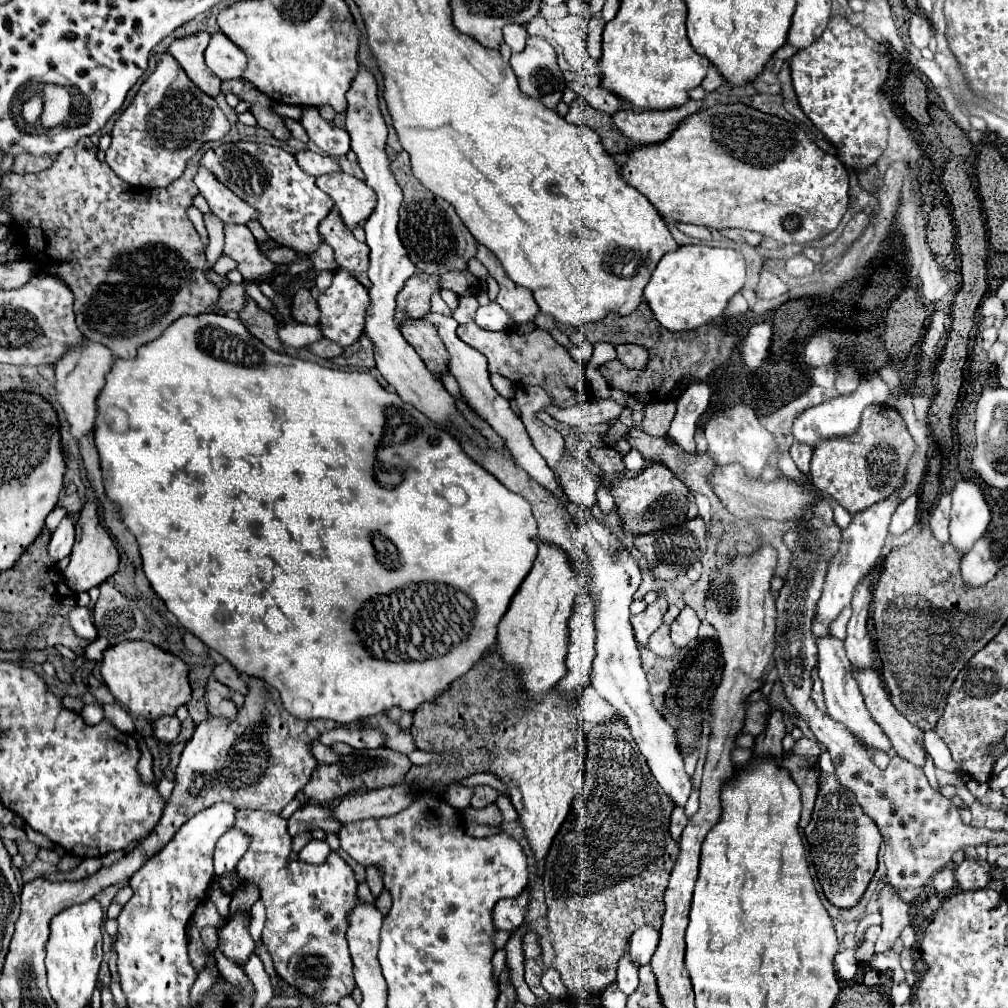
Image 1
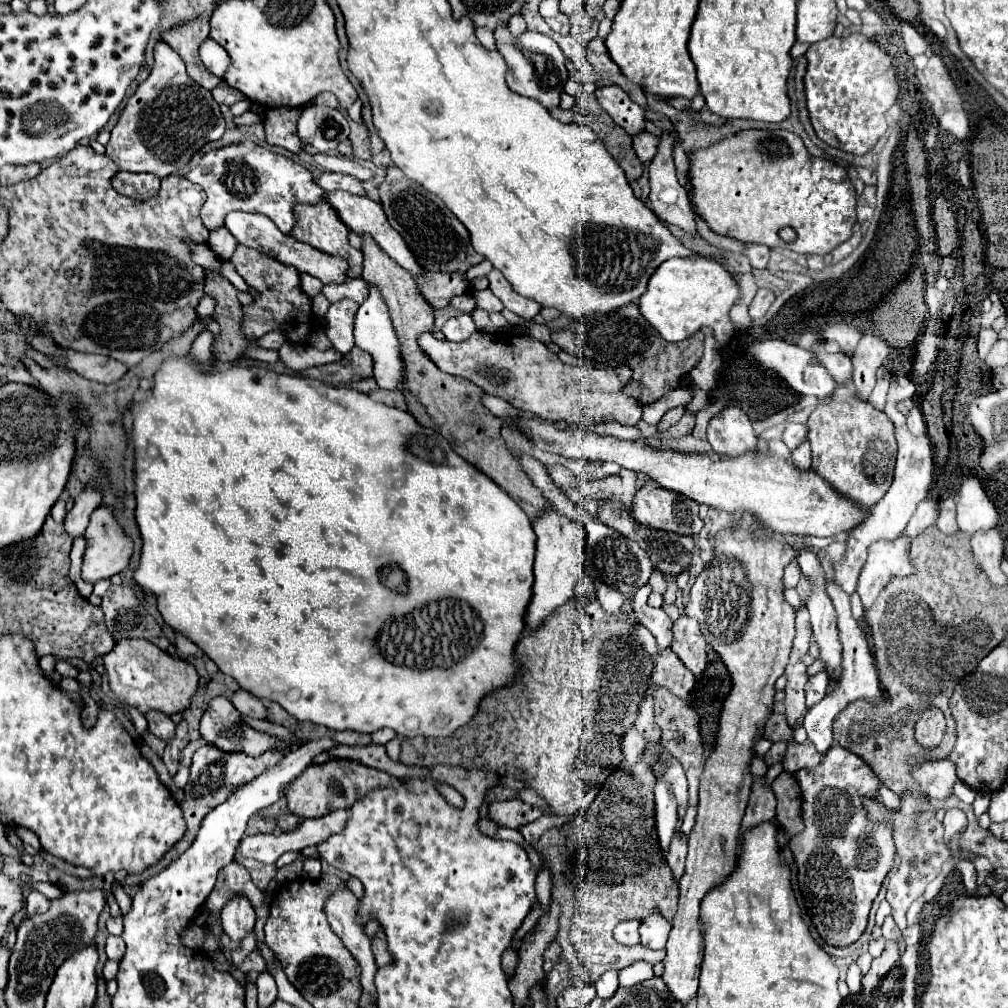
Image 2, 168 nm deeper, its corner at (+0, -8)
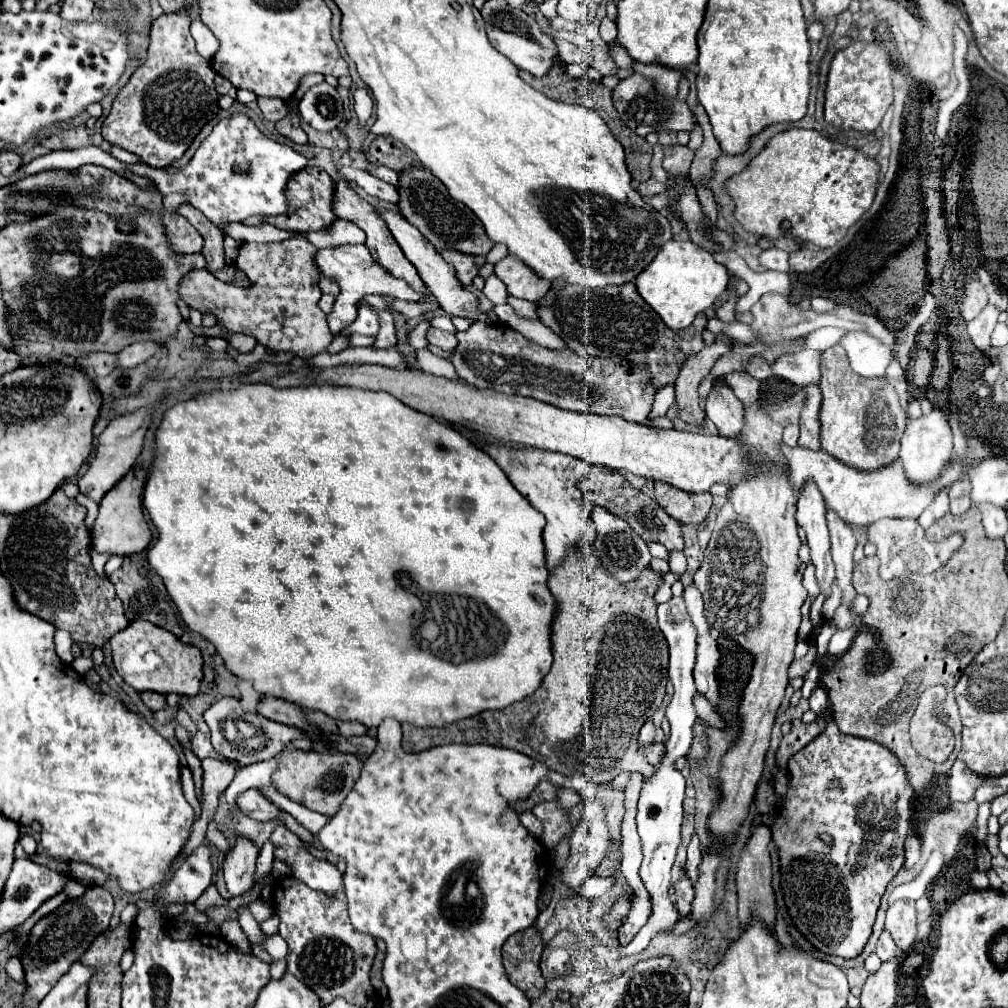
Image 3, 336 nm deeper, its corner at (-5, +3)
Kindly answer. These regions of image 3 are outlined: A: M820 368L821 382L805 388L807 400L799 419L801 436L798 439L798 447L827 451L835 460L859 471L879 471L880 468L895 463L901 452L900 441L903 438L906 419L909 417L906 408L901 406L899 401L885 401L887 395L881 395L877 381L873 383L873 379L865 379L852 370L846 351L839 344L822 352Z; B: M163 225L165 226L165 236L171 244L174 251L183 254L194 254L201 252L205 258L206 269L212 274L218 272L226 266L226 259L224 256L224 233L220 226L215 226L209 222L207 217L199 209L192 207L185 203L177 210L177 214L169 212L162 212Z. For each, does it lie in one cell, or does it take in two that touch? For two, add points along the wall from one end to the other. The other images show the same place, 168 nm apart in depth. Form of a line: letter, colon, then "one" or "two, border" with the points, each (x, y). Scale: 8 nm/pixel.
A: two, border (818, 384), (821, 396), (818, 408), (819, 441), (822, 449)
B: two, border (177, 214), (183, 216), (201, 235), (203, 239), (201, 251)

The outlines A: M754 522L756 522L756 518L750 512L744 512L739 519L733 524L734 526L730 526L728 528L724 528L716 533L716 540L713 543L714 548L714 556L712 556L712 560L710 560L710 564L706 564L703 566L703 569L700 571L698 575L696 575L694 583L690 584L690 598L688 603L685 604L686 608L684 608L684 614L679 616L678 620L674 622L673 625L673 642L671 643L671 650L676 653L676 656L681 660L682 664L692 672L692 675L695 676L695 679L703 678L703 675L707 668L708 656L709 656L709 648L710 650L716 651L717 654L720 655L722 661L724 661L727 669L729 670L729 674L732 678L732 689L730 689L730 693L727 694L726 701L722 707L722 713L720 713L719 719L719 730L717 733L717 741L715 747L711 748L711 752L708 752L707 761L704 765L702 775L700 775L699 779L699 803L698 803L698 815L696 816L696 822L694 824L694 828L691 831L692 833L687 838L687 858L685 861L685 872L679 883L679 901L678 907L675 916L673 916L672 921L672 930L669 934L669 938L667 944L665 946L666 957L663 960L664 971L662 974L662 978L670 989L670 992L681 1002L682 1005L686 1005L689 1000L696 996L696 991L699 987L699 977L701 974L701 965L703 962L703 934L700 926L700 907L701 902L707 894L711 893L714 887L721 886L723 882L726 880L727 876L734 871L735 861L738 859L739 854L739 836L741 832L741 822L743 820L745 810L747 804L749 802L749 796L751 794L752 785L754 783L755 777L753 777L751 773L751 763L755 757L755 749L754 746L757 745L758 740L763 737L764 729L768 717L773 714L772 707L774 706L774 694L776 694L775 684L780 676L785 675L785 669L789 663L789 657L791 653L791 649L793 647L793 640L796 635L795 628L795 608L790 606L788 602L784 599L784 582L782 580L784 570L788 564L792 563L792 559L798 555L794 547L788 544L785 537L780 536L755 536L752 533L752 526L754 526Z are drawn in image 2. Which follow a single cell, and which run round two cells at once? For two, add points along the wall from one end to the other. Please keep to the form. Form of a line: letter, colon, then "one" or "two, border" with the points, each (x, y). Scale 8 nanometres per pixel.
A: two, border (684, 613), (692, 616), (698, 622), (699, 630), (709, 647)

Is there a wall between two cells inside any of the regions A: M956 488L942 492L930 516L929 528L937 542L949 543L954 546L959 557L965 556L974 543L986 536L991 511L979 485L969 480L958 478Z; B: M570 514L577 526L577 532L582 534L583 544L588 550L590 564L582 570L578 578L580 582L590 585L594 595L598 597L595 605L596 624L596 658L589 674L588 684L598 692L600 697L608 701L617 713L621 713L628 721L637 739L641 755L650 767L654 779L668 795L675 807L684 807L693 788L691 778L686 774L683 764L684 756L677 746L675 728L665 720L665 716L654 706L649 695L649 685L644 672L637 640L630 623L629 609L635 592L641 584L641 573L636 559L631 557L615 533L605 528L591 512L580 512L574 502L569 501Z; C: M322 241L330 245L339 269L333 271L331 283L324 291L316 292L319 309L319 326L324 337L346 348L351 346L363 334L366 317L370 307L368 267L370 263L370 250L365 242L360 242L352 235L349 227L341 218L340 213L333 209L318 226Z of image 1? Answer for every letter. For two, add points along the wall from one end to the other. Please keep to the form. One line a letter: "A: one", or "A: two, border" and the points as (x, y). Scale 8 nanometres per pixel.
A: two, border (949, 491), (949, 517), (949, 542)
B: one
C: two, border (339, 268), (347, 270), (368, 291)

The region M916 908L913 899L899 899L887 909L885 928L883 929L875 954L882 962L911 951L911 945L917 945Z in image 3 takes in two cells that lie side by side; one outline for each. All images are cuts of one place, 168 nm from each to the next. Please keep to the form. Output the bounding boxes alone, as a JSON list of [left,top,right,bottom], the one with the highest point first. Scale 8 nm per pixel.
[[885,899,917,954],[875,928,902,962]]

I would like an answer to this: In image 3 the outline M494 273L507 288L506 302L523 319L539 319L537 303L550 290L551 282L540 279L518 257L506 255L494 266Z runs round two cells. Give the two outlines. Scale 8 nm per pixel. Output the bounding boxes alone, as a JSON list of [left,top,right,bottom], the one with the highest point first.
[[494,255,551,304],[506,296,539,319]]

